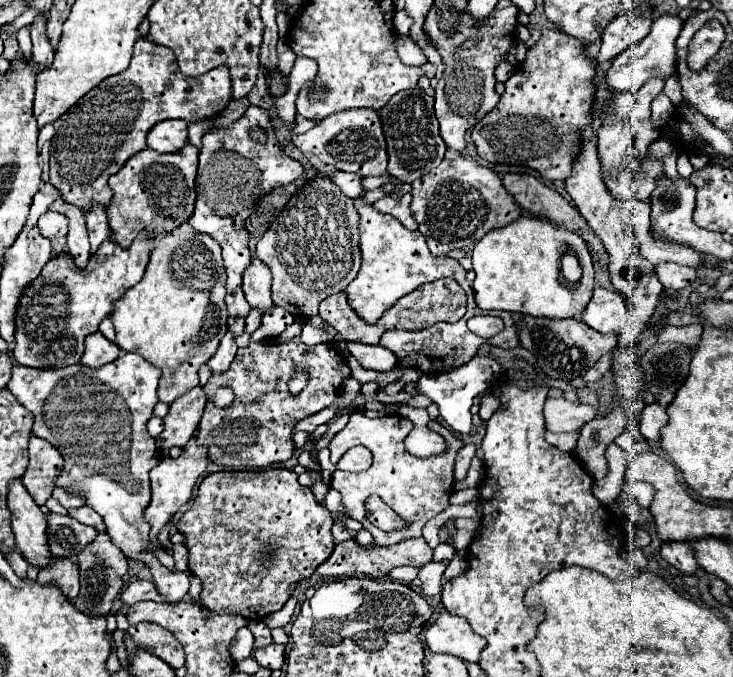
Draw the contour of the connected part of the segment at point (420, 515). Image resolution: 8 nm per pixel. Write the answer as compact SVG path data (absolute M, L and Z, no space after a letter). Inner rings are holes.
M358 411L350 413L350 421L348 425L338 431L330 443L330 461L338 463L338 459L352 449L354 445L364 445L372 451L374 463L370 465L368 471L364 473L348 473L348 471L334 471L332 473L332 481L330 487L334 487L340 495L342 495L342 507L346 509L346 513L360 521L362 527L366 531L372 533L374 537L374 545L396 545L400 541L404 541L404 537L422 537L422 527L438 513L442 513L448 505L450 505L450 493L454 489L454 463L456 463L456 455L458 451L464 447L462 439L456 437L448 427L440 425L438 421L430 421L428 427L436 433L440 433L446 441L454 441L448 445L448 451L440 457L430 457L430 459L418 459L410 453L406 453L404 449L404 437L410 433L410 429L414 427L414 423L406 417L400 415L384 415L384 417L376 417L370 419ZM370 495L378 495L392 511L396 511L402 519L406 519L410 523L410 527L402 533L384 533L378 527L374 527L368 517L366 517L366 499Z

